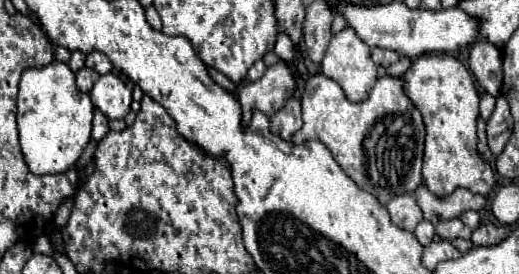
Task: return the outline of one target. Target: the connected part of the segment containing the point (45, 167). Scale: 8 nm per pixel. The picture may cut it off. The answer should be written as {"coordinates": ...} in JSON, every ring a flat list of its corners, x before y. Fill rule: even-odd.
{"coordinates":[[53,61,41,69,27,69,19,81,17,127,23,157,35,175,63,173,73,167,91,139,93,103,87,93,75,85,73,71]]}

